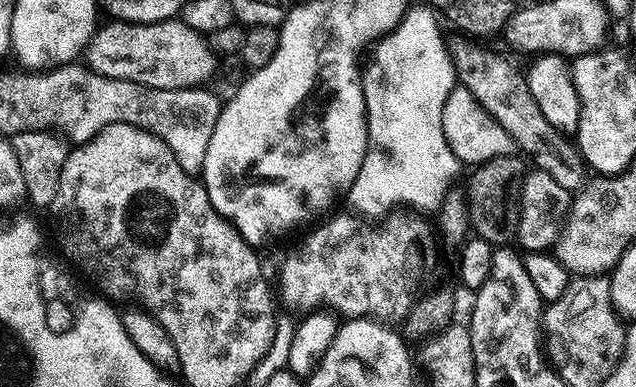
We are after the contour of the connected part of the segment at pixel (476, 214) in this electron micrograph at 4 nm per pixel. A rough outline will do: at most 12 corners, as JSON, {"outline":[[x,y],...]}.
{"outline":[[525,161],[471,169],[468,222],[479,239],[516,239]]}

